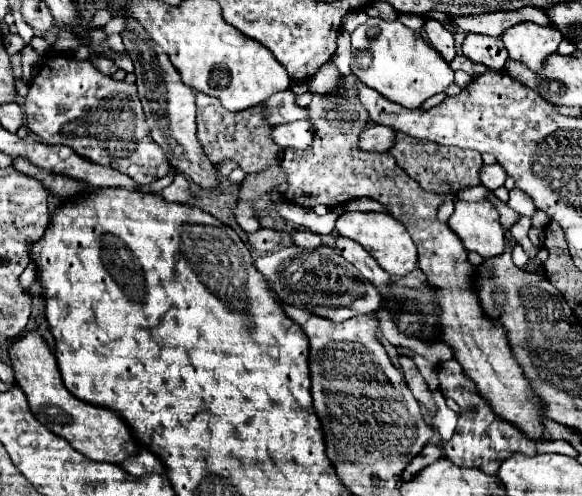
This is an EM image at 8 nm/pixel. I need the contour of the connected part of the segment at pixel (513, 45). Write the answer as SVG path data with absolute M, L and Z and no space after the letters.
M537 23L513 25L503 35L509 59L521 61L531 71L541 71L541 67L545 67L545 59L557 51L561 39L563 35L557 29L541 27Z

